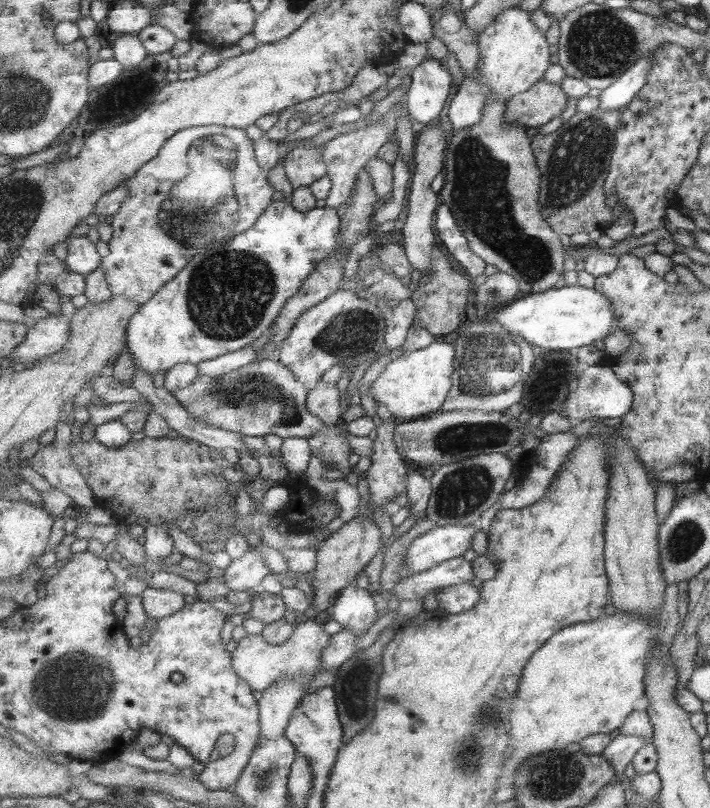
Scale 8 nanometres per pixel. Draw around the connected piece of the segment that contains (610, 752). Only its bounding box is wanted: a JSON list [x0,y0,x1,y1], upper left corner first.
[602,734,651,781]

